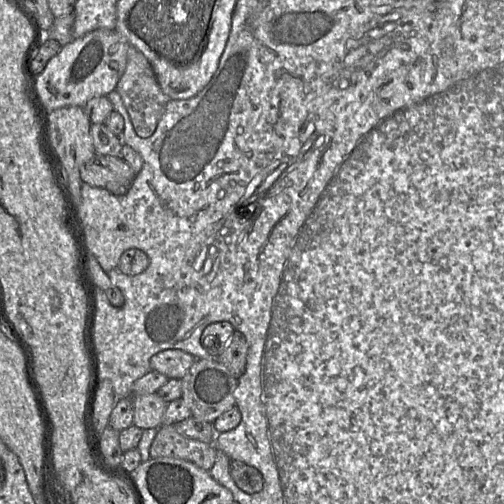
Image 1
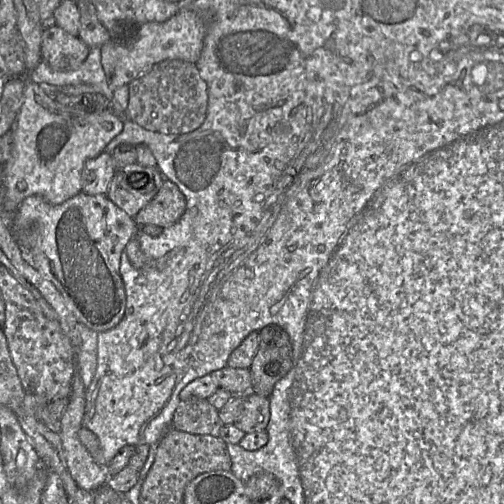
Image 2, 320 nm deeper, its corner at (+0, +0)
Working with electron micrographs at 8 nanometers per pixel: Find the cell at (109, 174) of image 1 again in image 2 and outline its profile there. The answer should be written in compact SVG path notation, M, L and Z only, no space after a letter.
M165 179L156 196L141 209L134 217L138 225L153 224L166 228L176 223L186 210L186 199L178 187L168 179Z

